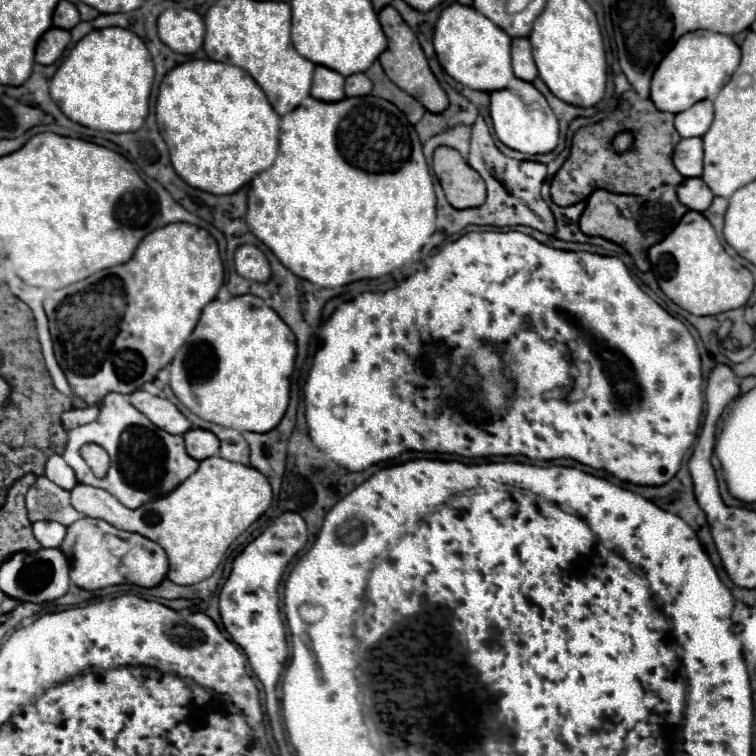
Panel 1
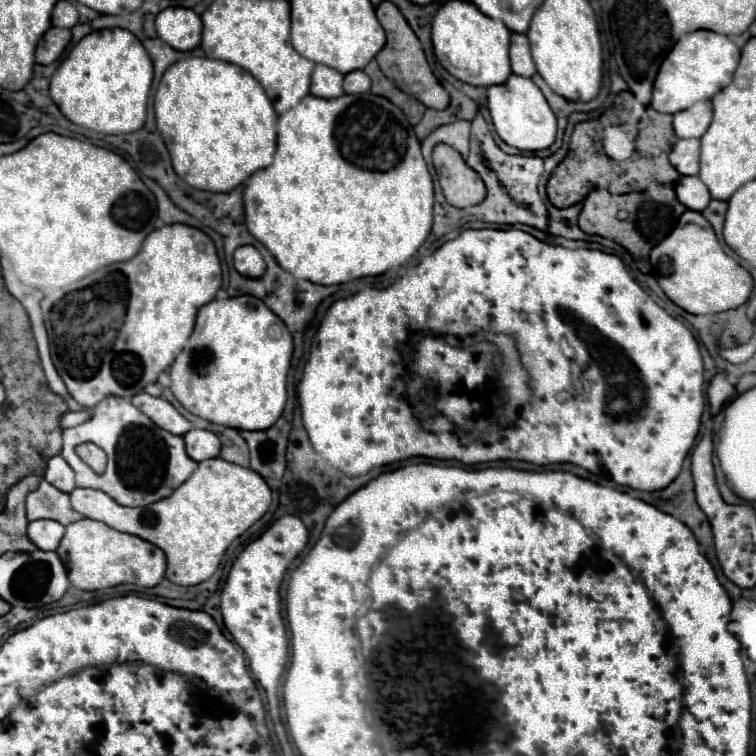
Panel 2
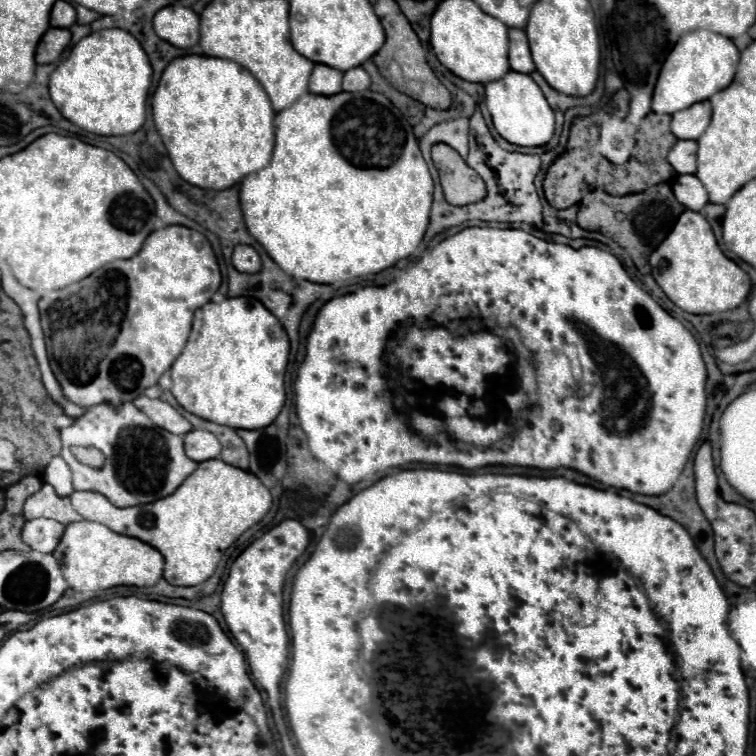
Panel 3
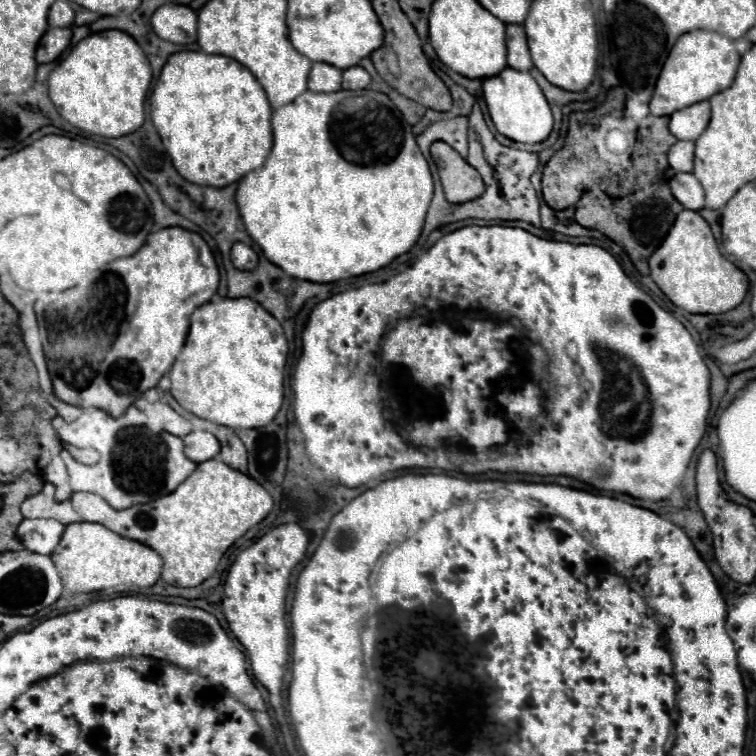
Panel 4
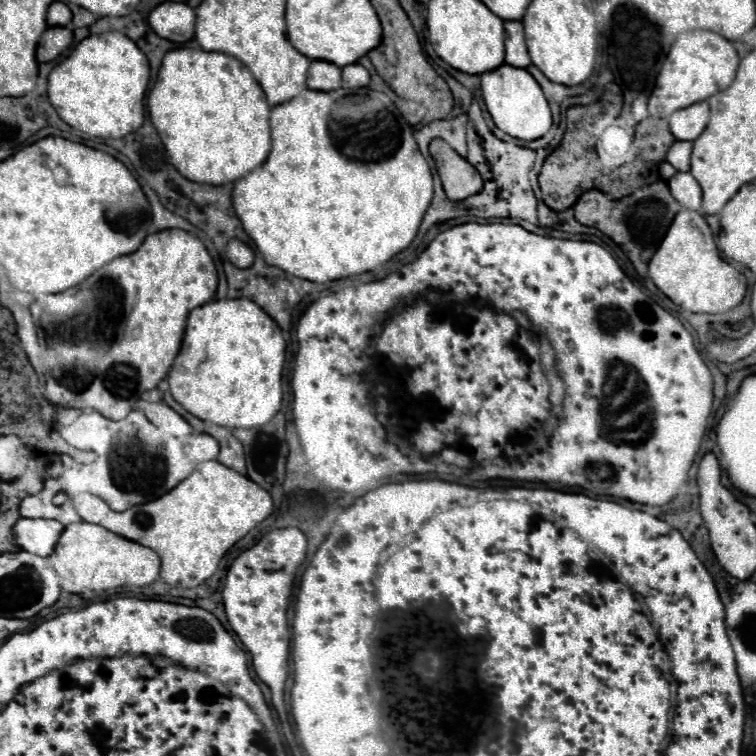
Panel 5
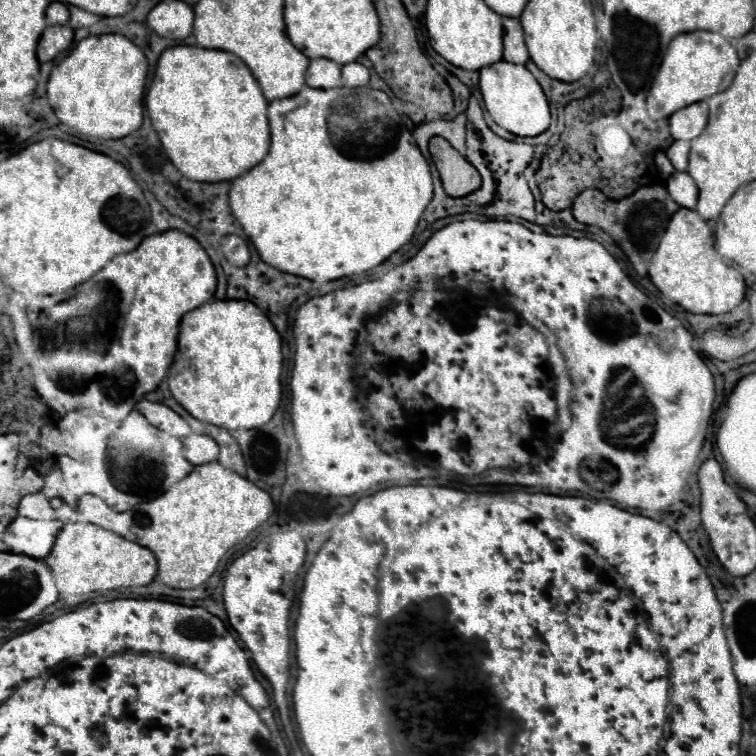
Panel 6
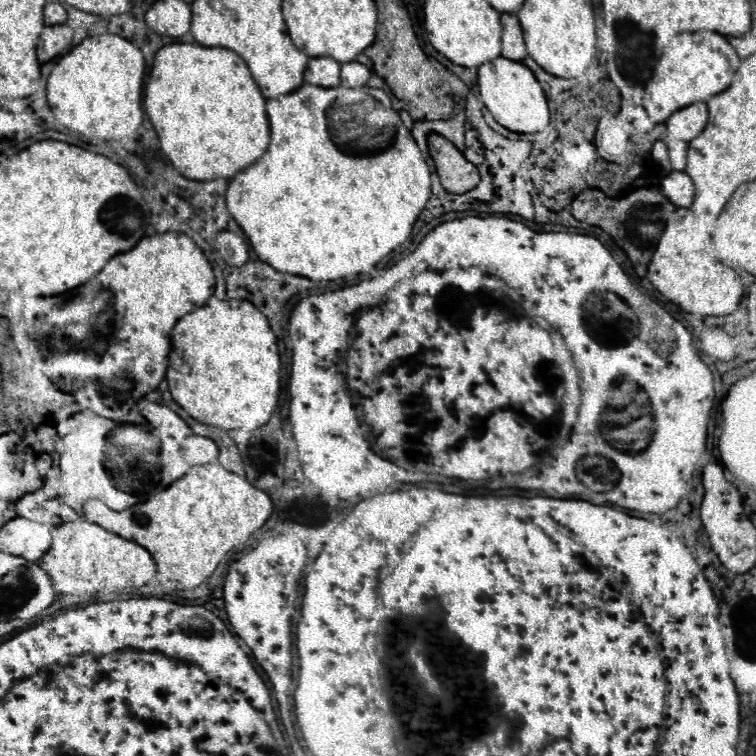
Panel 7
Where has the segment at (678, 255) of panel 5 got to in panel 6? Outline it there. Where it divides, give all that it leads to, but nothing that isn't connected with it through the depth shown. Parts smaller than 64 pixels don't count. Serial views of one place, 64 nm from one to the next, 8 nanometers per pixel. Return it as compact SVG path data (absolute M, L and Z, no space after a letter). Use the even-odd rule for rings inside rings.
M684 208L670 218L658 250L648 264L648 278L666 298L694 314L726 314L734 310L746 294L744 278L716 256L708 224L700 214Z

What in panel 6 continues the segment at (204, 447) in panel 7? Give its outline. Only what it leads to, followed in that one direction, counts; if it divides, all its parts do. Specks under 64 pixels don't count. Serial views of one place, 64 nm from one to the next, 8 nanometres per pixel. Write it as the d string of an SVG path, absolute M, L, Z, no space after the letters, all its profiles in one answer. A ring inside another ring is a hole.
M190 434L184 440L184 456L190 464L208 464L218 458L218 444L214 438L204 434Z

